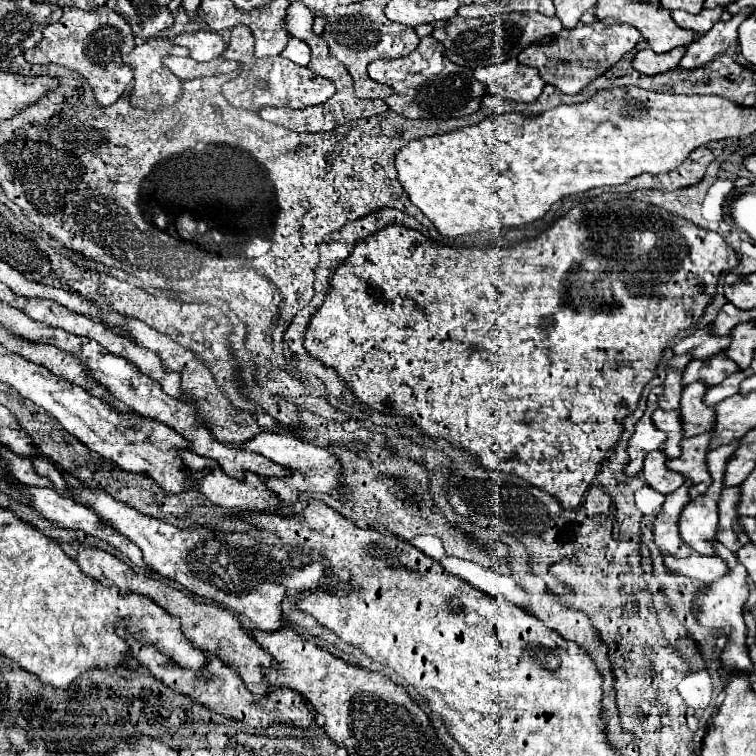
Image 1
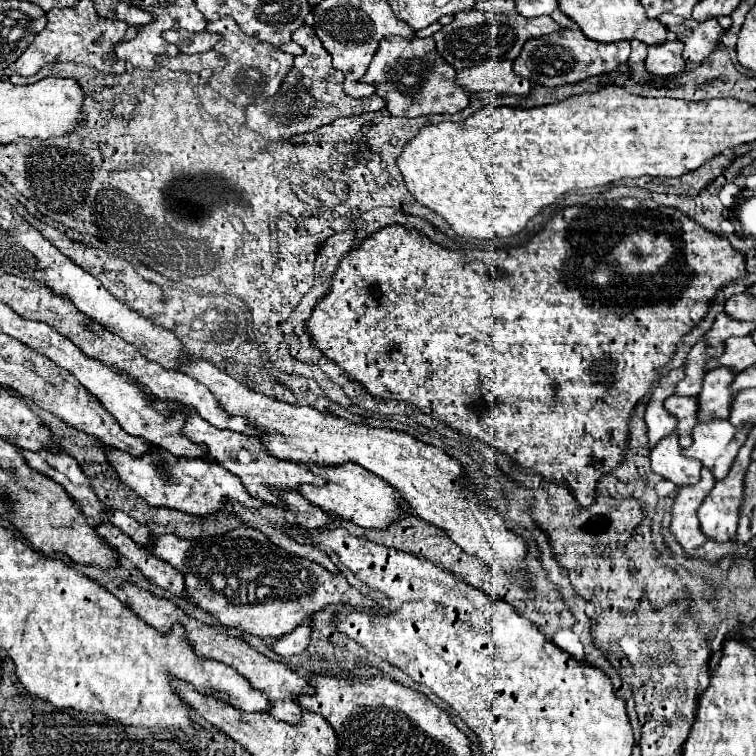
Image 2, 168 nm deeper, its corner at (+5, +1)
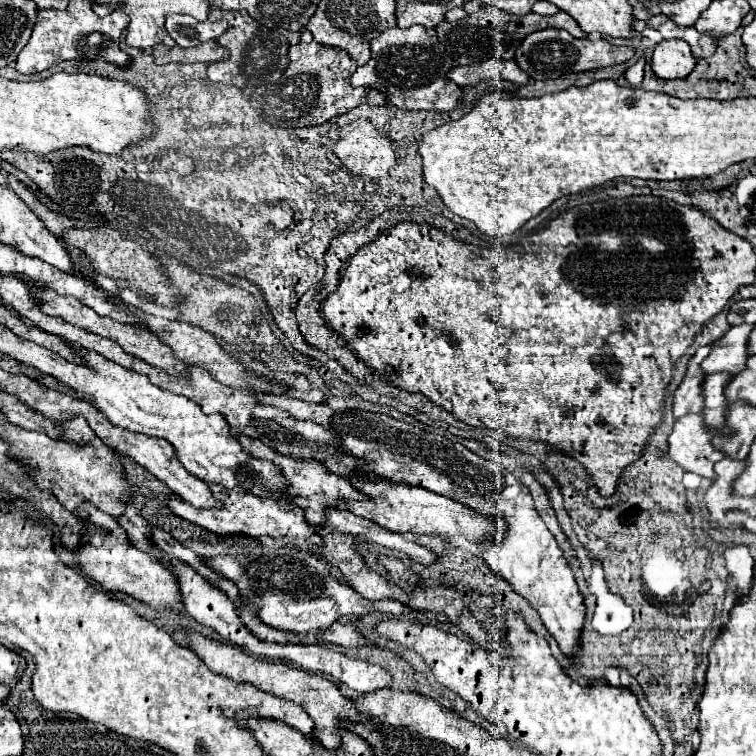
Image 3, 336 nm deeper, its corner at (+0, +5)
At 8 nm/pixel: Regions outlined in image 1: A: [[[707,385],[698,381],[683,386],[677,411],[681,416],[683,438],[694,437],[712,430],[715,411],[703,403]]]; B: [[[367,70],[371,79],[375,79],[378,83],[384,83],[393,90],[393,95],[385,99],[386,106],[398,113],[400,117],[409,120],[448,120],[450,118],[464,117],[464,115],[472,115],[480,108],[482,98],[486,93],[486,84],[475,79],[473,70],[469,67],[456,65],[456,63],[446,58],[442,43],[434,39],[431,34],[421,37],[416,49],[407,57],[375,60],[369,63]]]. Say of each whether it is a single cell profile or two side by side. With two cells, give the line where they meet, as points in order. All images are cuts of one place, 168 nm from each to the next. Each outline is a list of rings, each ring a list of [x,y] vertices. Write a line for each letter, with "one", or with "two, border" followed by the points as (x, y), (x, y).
A: one
B: one

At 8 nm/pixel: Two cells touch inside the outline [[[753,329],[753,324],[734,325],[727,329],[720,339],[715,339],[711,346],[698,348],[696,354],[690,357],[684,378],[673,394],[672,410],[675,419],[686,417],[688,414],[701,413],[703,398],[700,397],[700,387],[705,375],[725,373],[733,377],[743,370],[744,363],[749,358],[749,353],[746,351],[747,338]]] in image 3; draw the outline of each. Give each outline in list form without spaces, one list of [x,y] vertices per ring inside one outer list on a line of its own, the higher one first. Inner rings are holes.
[[[739,324],[727,329],[720,339],[711,344],[710,353],[699,365],[699,371],[707,374],[725,373],[733,377],[743,370],[749,358],[746,351],[747,338],[753,324]]]
[[[710,345],[698,348],[687,363],[688,368],[684,372],[684,378],[673,394],[672,410],[675,419],[686,417],[688,414],[701,413],[703,398],[700,397],[700,387],[705,375],[699,371],[699,365],[706,359],[710,349]]]

